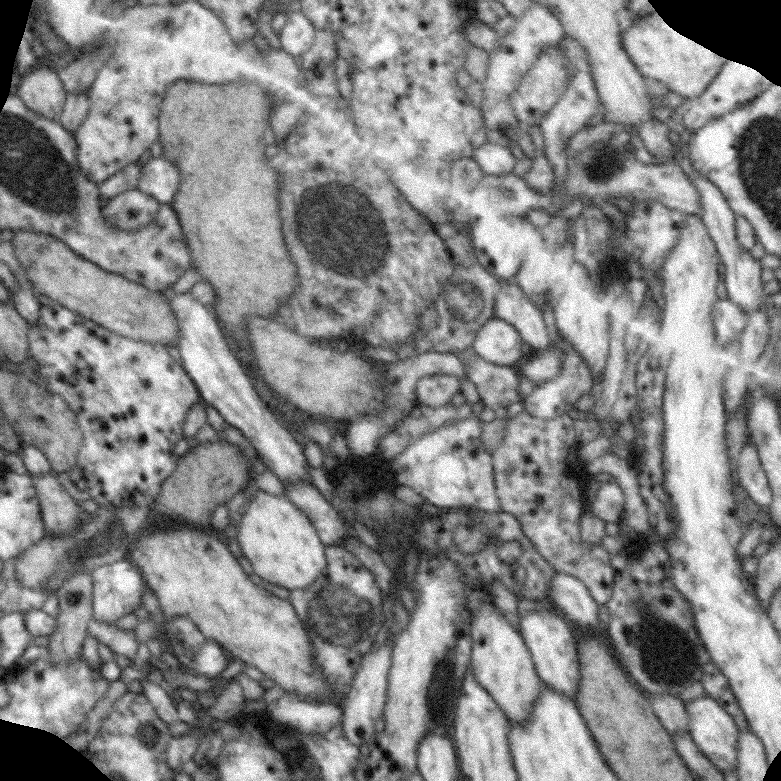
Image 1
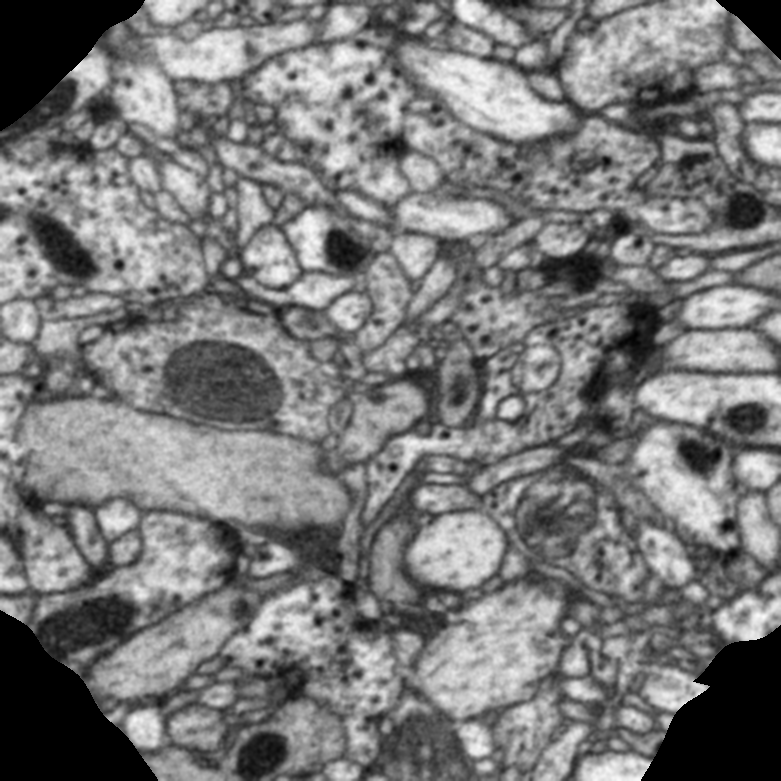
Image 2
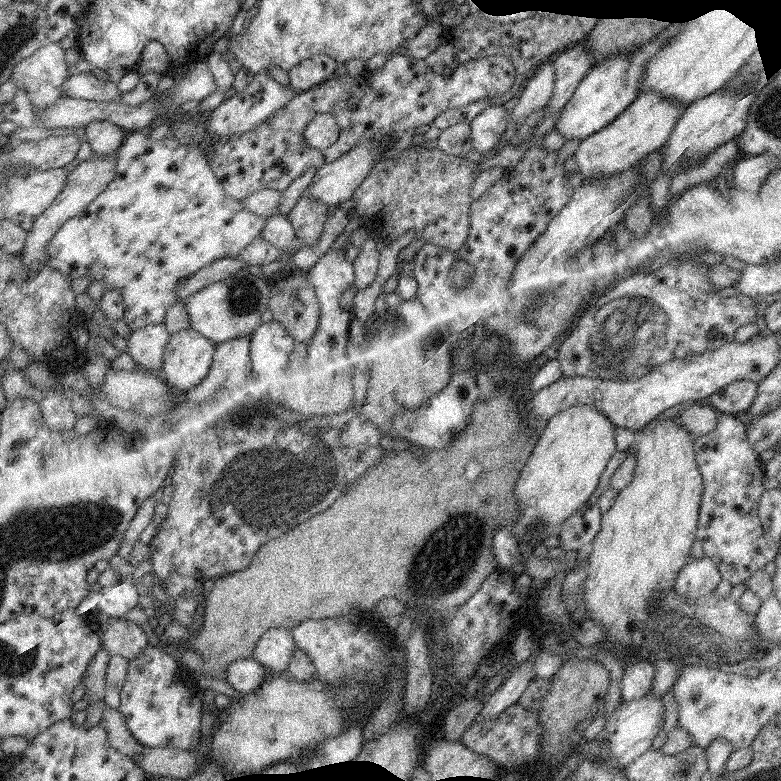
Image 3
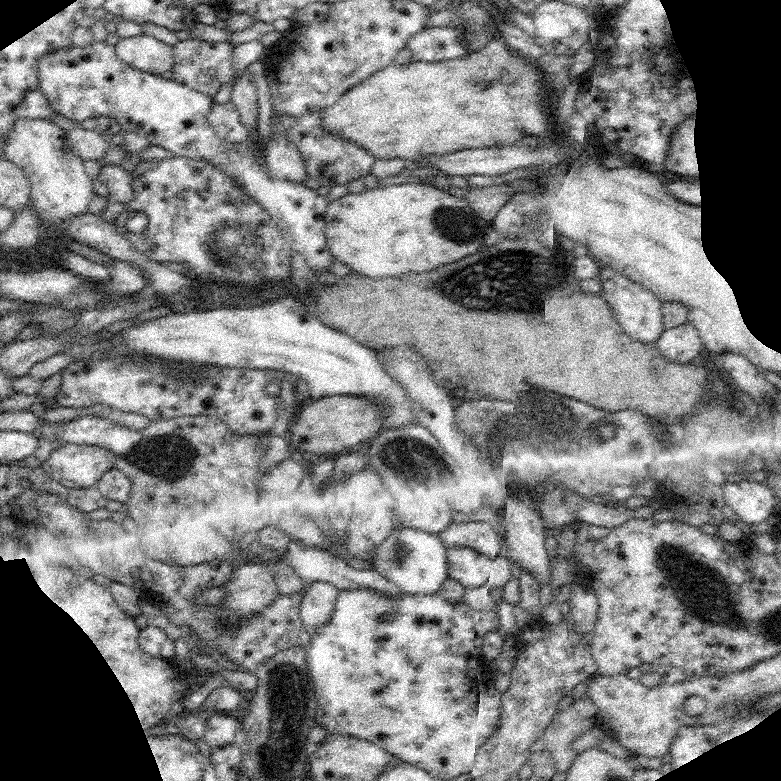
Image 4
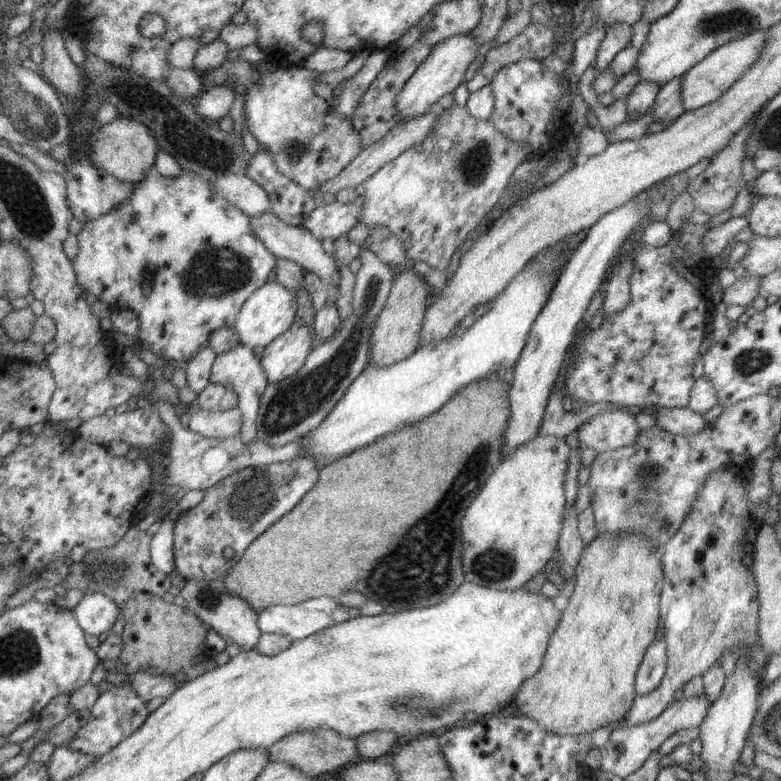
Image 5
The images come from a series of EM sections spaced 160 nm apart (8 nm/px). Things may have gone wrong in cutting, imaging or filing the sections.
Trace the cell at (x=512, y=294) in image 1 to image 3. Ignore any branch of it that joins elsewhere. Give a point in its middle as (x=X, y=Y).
(x=231, y=361)

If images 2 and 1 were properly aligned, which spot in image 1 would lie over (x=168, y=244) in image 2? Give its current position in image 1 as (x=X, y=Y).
(x=434, y=132)

